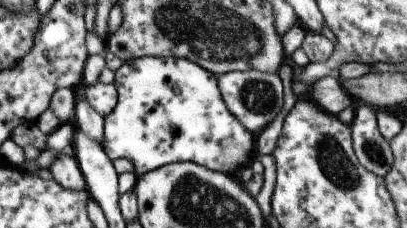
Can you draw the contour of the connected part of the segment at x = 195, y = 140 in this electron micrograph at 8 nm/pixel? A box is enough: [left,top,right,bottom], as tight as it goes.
[102,57,255,178]

